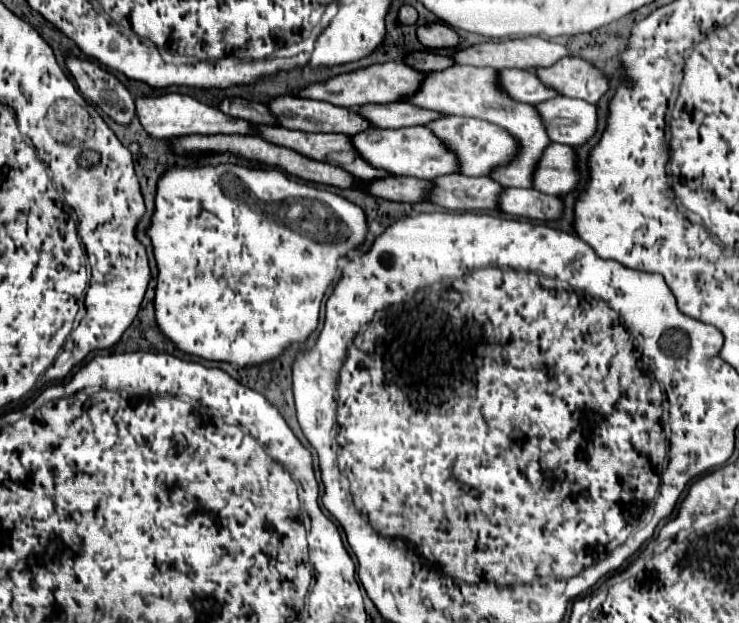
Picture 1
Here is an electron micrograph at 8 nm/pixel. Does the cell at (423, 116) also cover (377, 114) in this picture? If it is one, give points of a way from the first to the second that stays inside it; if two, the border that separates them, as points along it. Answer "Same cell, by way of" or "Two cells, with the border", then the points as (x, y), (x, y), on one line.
Same cell, by way of (416, 117)

